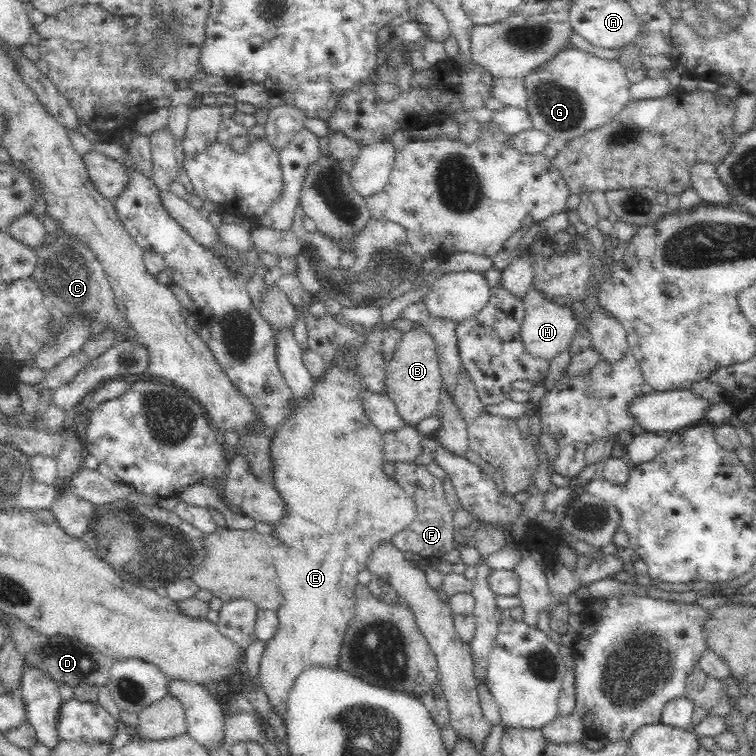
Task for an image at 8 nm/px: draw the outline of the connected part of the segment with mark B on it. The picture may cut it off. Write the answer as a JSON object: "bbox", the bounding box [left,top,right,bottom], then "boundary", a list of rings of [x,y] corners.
{"bbox":[383,324,442,426],"boundary":[[[421,324],[402,333],[396,341],[392,356],[385,364],[383,381],[383,388],[393,400],[396,411],[405,424],[416,426],[422,420],[436,414],[442,377],[434,341]]]}

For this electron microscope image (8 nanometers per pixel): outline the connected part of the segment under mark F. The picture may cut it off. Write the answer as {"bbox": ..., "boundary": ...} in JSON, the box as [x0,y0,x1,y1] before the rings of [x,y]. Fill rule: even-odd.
{"bbox":[391,462,455,559],"boundary":[[[392,462],[394,466],[394,479],[396,485],[406,493],[408,499],[413,502],[416,512],[412,522],[404,528],[397,530],[391,541],[394,546],[404,552],[412,552],[428,559],[430,557],[440,558],[452,550],[455,550],[455,540],[453,539],[454,519],[452,507],[448,505],[446,494],[444,493],[444,480],[432,476],[428,469],[411,462]]]}

